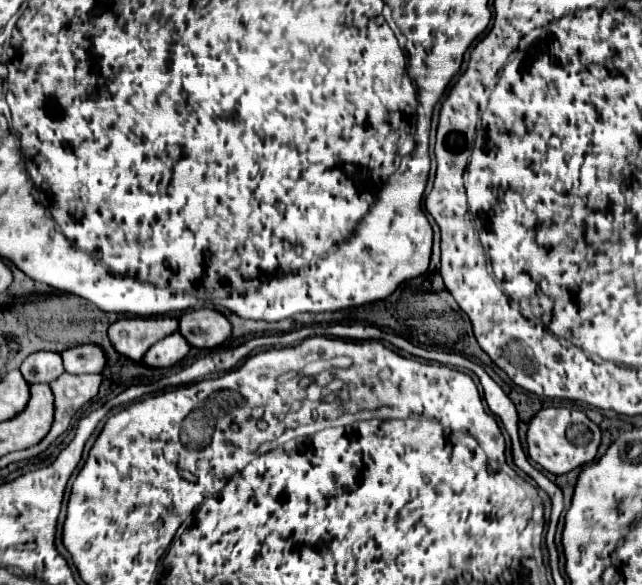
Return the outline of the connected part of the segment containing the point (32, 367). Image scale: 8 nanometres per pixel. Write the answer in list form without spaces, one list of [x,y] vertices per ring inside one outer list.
[[[34,352],[22,362],[20,372],[28,384],[50,384],[64,374],[64,366],[56,352]]]

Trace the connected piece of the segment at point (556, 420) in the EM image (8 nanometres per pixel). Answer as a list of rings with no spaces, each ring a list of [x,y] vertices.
[[[542,408],[530,422],[526,432],[526,454],[552,474],[566,474],[578,466],[586,466],[596,458],[600,444],[600,428],[582,412],[572,408]]]

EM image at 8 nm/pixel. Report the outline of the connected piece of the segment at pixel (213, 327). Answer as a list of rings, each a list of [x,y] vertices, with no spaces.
[[[200,308],[178,318],[178,332],[194,348],[214,348],[230,336],[230,322],[218,310]]]

